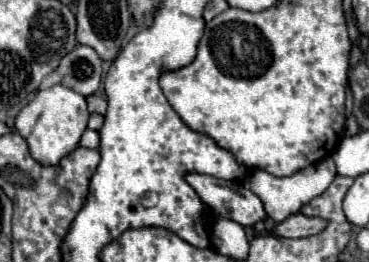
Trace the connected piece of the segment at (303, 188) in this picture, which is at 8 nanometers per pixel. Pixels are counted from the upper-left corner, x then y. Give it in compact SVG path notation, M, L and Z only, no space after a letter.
M326 158L326 160L320 160L318 164L312 164L310 168L304 168L302 172L296 172L292 176L286 176L286 178L278 178L278 176L272 176L264 170L254 170L252 176L244 182L244 186L248 190L252 190L264 204L266 208L266 214L268 218L272 218L274 222L282 222L286 216L290 214L298 214L300 208L310 202L314 196L322 194L330 182L334 180L336 176L336 168L334 168L334 160L332 158Z

